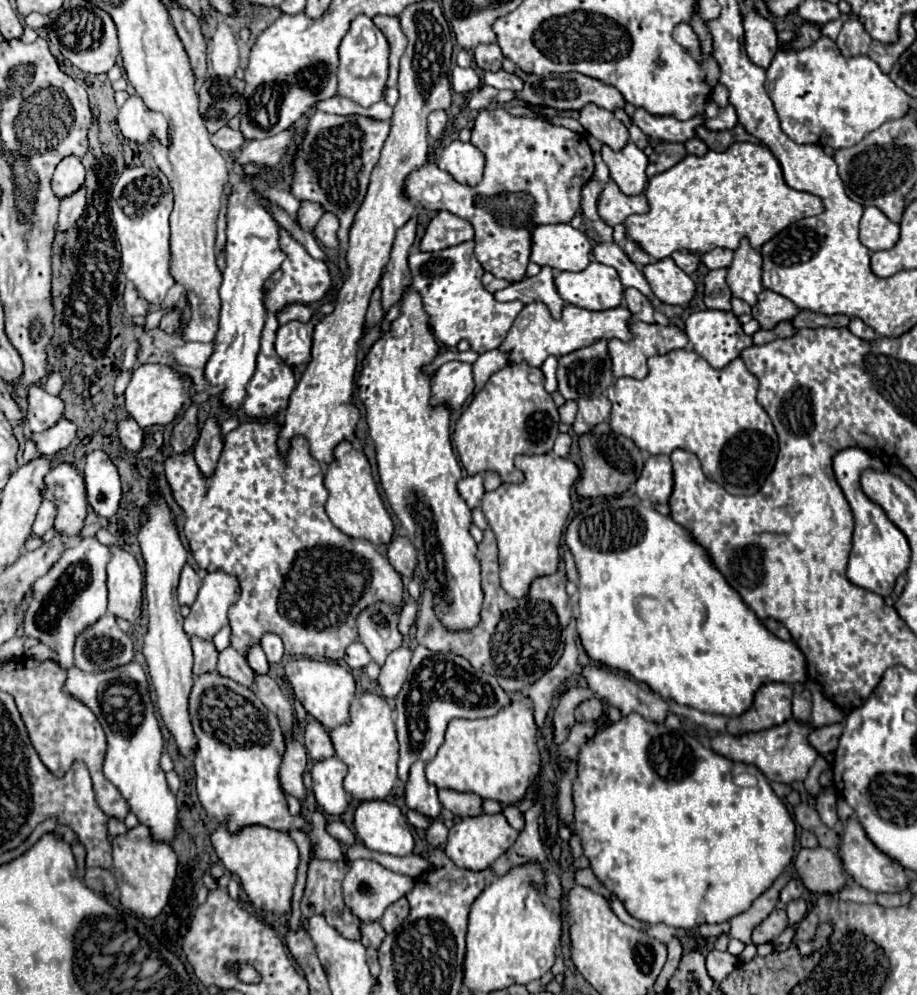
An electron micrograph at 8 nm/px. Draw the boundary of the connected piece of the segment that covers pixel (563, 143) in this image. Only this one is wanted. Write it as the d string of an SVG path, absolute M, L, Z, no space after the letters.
M503 106L487 108L477 114L471 144L477 146L485 156L485 176L479 186L471 188L457 184L447 172L441 172L437 164L427 162L405 178L403 192L409 200L419 202L427 210L447 210L469 220L475 228L475 256L479 264L487 272L507 282L523 280L529 264L529 248L533 246L533 228L537 228L537 224L549 222L571 222L581 204L581 188L593 176L593 152L585 136L563 126L553 126L545 120L515 118Z

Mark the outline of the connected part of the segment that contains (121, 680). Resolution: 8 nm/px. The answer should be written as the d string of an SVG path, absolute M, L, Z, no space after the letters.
M131 662L113 672L91 674L79 668L71 668L67 672L65 690L85 702L101 722L107 736L107 754L103 762L103 774L111 780L131 812L137 816L139 824L149 828L149 834L157 842L171 844L177 836L177 798L169 790L165 772L159 766L159 758L163 752L163 736L159 730L159 722L153 712L153 704L149 698L149 684L145 670Z

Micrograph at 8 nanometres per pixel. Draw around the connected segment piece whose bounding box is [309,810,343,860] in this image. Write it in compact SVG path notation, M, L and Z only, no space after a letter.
M321 810L313 814L313 830L309 834L311 838L311 858L319 860L341 860L343 852L339 842L325 830L327 820Z

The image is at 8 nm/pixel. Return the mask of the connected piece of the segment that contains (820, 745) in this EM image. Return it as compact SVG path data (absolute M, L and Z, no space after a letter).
M831 724L831 726L823 726L823 728L813 730L807 736L807 740L817 750L817 754L825 758L827 754L835 752L839 738L841 738L841 732L843 732L843 724Z

